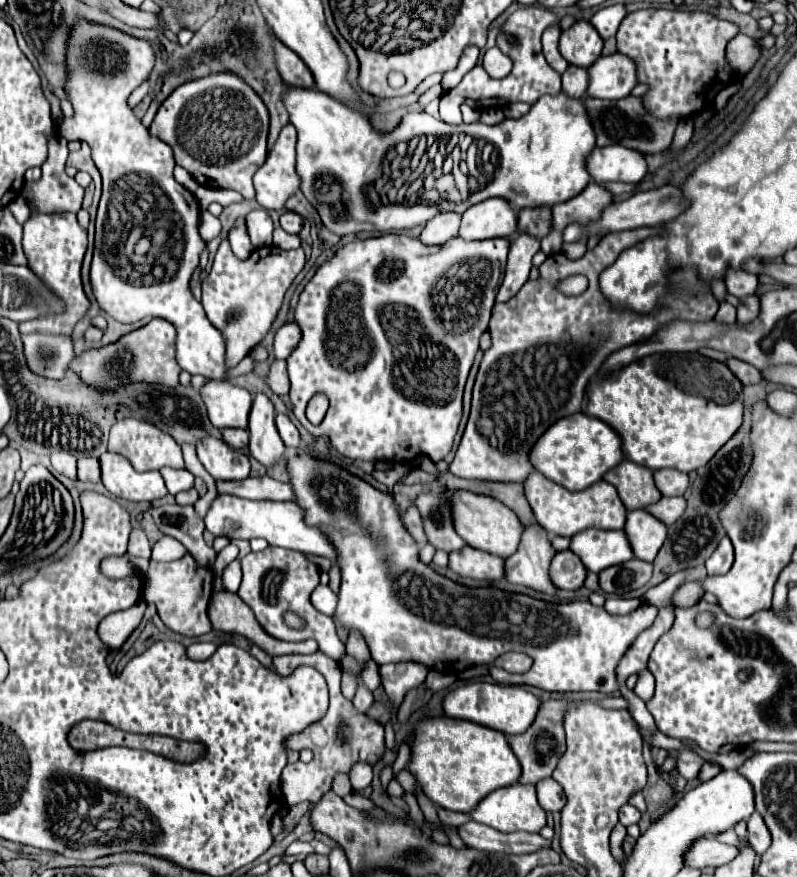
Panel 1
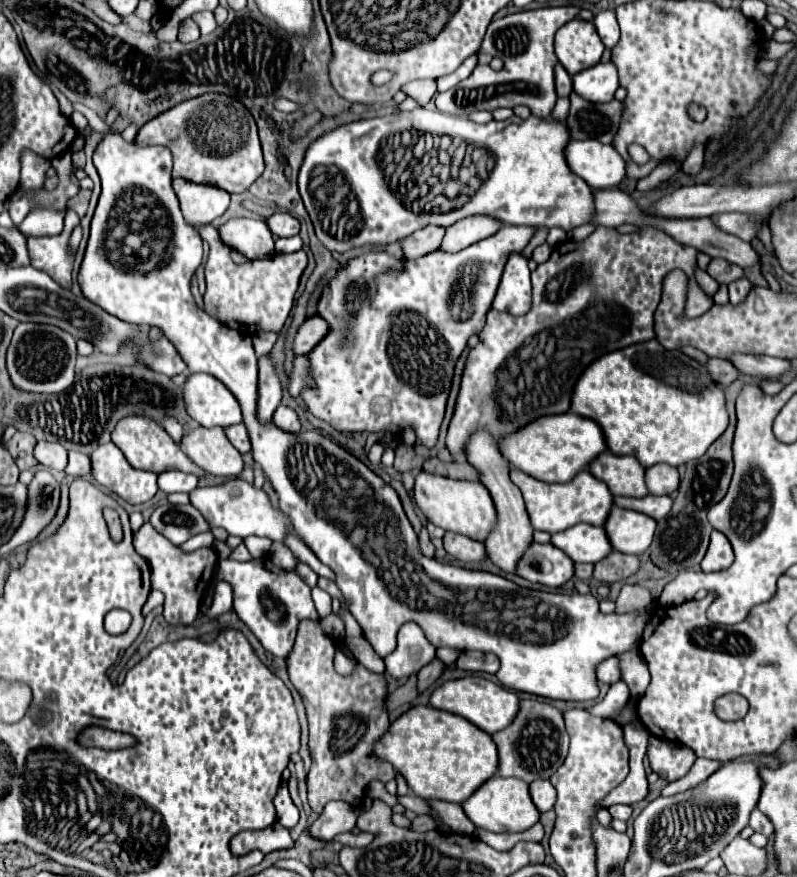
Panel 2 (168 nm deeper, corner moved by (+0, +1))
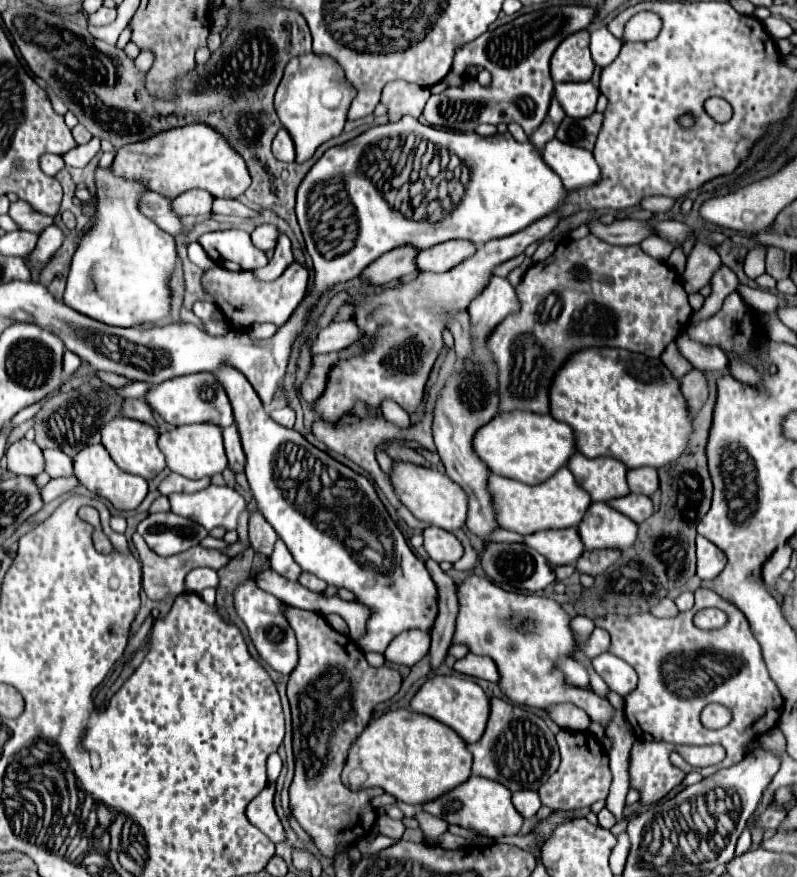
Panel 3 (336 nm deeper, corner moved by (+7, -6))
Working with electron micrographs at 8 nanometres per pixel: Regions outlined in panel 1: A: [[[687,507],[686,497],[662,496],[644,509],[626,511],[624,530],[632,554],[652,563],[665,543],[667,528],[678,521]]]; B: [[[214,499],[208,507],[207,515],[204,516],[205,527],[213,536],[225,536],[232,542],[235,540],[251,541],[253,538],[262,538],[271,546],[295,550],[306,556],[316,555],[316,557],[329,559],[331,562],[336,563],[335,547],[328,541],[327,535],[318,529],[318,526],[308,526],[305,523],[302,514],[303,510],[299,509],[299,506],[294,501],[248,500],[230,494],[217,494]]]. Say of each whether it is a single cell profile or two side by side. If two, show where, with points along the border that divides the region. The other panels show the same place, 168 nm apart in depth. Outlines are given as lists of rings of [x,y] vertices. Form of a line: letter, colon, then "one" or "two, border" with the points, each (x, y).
A: two, border (643, 509), (656, 517), (668, 526)
B: one

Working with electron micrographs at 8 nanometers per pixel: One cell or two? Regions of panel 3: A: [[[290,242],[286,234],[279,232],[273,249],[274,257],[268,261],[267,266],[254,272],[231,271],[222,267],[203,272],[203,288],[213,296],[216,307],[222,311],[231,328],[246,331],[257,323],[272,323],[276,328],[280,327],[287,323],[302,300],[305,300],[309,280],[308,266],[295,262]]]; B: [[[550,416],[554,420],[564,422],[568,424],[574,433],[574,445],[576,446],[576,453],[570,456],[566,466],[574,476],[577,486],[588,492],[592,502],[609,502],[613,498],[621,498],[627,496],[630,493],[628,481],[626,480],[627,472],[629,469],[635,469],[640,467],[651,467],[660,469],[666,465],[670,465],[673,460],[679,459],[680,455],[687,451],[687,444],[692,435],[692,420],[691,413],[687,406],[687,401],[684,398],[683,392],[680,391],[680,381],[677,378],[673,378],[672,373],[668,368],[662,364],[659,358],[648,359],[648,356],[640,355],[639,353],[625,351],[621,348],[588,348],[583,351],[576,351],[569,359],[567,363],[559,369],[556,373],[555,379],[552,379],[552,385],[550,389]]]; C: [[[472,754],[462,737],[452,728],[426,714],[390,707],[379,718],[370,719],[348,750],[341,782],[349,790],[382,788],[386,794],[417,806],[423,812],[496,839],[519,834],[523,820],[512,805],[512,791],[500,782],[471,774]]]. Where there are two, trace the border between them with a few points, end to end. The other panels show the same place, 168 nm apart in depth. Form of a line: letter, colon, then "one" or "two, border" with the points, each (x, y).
A: two, border (294, 262), (273, 280), (260, 280), (254, 272)
B: two, border (576, 451), (588, 457), (608, 455), (619, 459), (629, 468)
C: two, border (471, 774), (455, 787), (448, 789), (433, 799), (425, 800), (417, 807)

